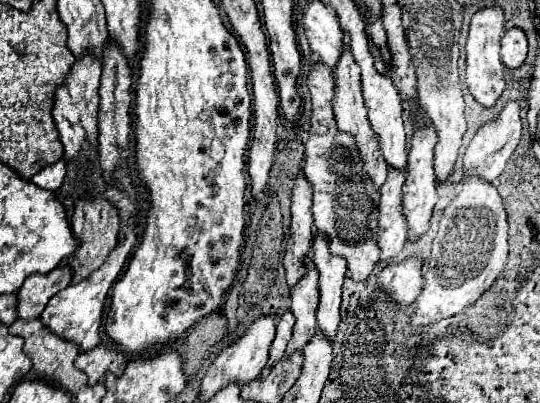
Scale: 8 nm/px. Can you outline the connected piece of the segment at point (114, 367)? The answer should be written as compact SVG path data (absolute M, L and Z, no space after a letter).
M96 345L96 349L88 349L88 353L78 353L74 367L88 375L88 385L96 385L106 371L116 373L126 361L126 353L110 347L110 345Z

